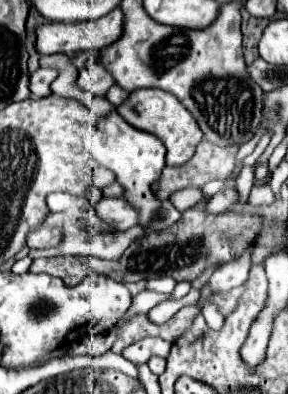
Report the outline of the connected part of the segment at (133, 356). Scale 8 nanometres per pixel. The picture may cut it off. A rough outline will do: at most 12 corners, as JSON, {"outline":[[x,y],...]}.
{"outline":[[142,339],[122,351],[134,365],[152,355],[168,357],[170,343],[164,339]]}

